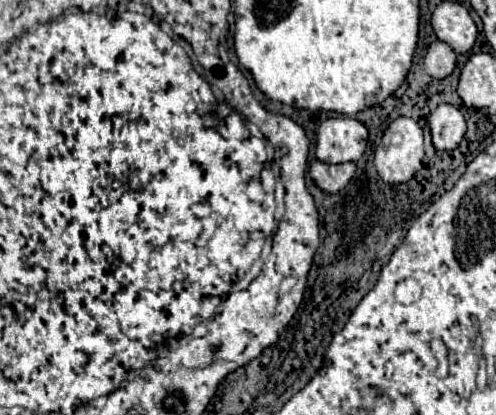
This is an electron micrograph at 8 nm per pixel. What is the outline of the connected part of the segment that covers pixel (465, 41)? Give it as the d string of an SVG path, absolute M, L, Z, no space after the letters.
M441 1L431 15L431 27L455 53L467 53L477 39L477 27L469 11L457 1Z

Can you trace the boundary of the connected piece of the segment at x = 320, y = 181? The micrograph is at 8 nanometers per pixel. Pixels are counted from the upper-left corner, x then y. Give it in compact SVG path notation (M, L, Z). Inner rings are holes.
M313 161L309 165L309 175L315 185L325 193L339 193L355 173L355 163L341 163L341 165L327 165L321 161Z

